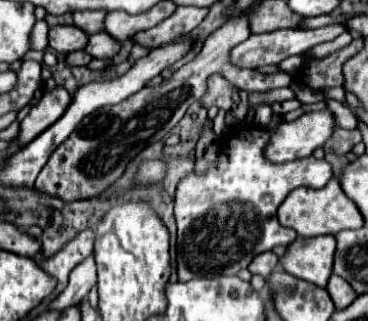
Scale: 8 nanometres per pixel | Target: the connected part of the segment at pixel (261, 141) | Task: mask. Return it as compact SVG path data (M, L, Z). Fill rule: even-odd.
M273 113L267 127L249 125L233 131L233 137L223 137L217 159L205 173L187 173L175 193L177 219L177 277L191 281L195 277L237 275L249 263L277 245L291 245L297 233L277 221L277 207L299 185L325 187L333 177L333 169L325 159L299 159L289 163L271 163L265 157L265 145L281 115Z

